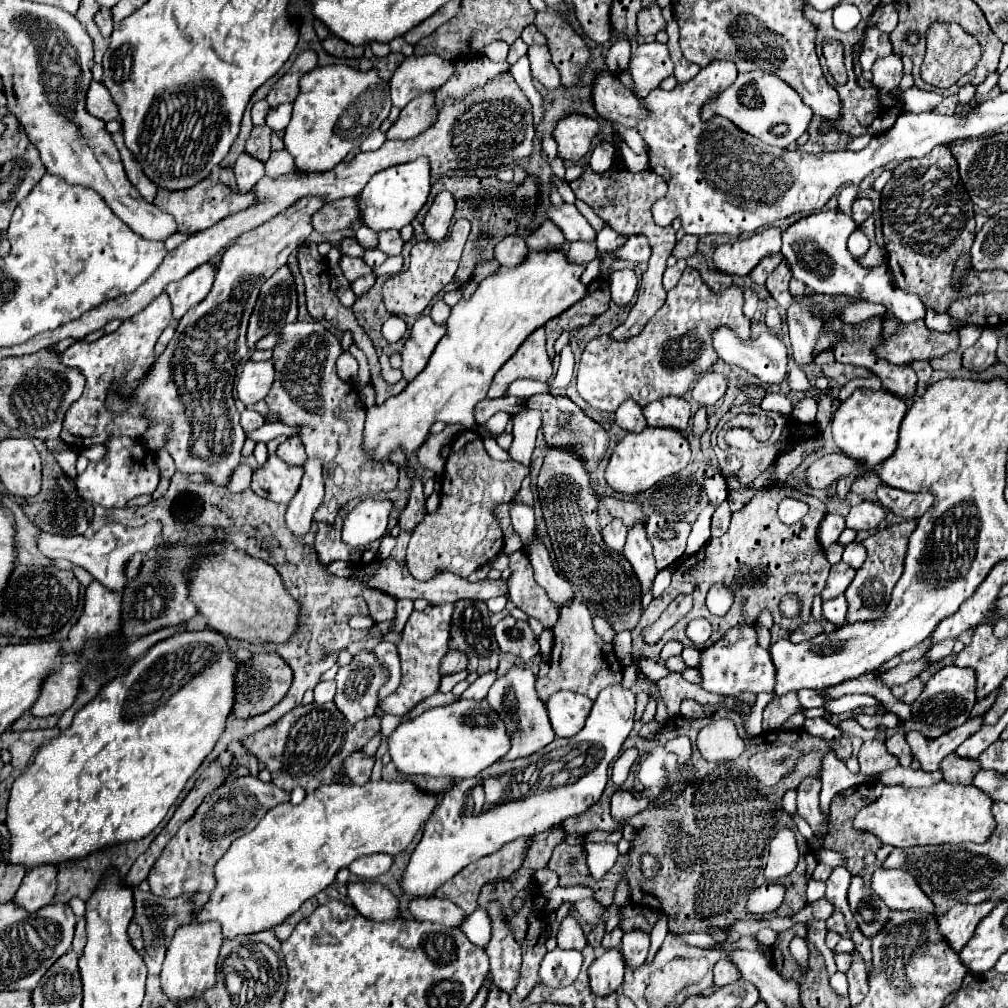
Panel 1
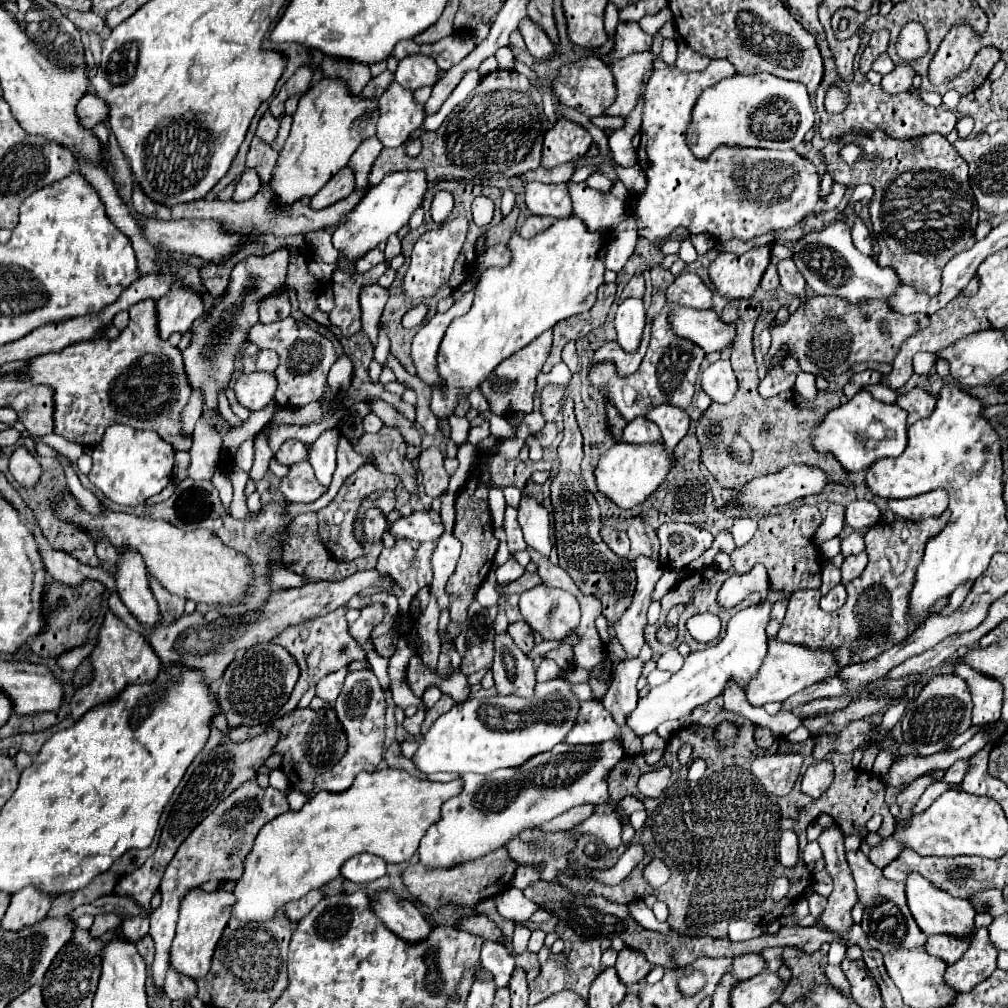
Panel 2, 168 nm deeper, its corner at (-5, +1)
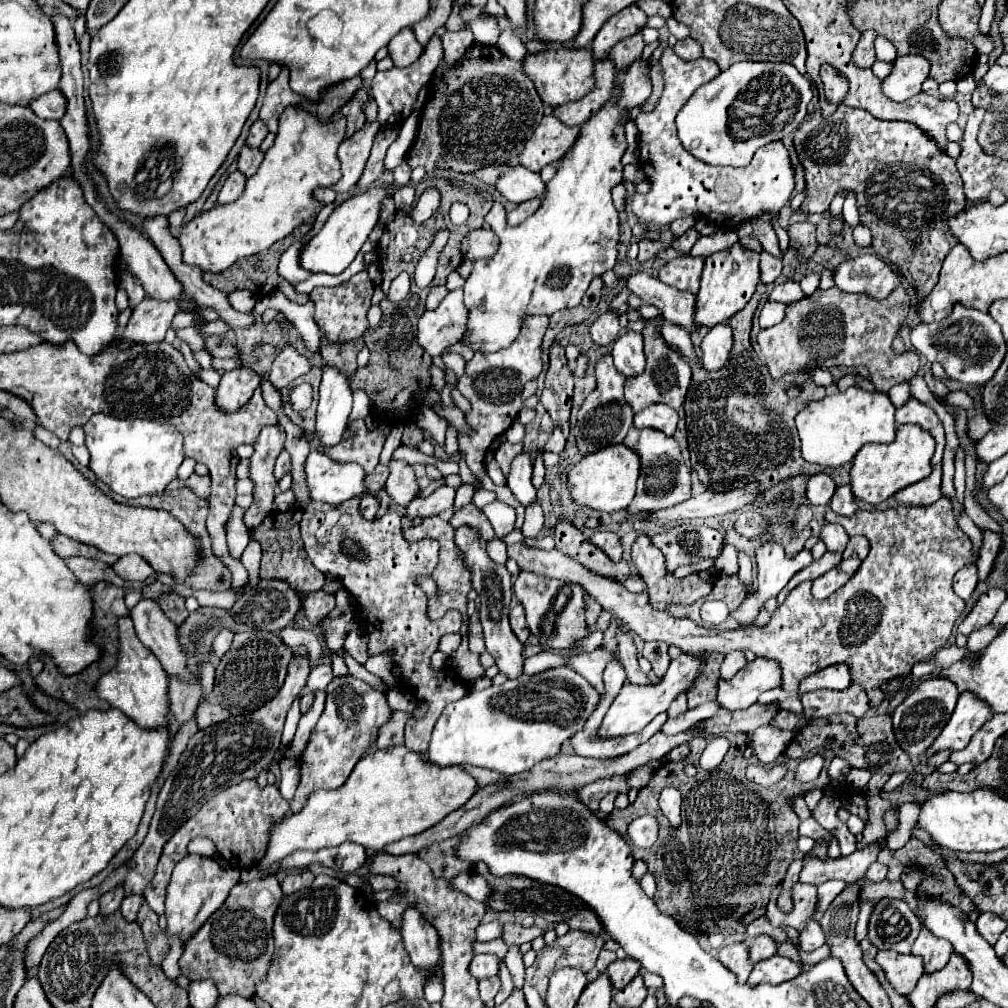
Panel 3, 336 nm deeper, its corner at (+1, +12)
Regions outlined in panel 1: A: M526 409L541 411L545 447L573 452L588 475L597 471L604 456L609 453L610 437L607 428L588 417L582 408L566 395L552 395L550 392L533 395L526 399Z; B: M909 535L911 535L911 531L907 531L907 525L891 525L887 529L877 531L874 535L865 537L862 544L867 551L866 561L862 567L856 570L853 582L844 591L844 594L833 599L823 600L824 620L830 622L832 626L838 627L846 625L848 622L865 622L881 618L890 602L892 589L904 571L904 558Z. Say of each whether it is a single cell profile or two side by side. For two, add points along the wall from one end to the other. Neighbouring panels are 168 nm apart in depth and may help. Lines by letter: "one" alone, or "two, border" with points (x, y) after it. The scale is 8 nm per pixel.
A: one
B: two, border (844, 594), (847, 603), (845, 613), (847, 622)

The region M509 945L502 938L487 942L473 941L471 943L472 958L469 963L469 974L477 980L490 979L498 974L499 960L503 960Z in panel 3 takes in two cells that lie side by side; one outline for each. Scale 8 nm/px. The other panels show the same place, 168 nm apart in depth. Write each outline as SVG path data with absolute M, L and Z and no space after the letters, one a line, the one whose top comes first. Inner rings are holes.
M496 938L487 942L473 941L471 943L472 956L477 954L492 954L497 955L498 960L503 960L508 952L509 945L503 943L502 938Z
M477 954L472 956L469 963L469 974L477 980L490 979L498 974L498 957L492 954Z

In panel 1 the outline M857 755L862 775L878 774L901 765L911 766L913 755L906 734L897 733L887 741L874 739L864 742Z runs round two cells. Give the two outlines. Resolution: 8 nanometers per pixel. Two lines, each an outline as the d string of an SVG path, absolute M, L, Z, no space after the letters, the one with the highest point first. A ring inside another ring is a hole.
M897 733L893 737L889 737L887 741L884 741L885 746L892 755L898 756L900 765L904 768L911 766L913 755L909 744L907 744L906 734Z
M867 741L860 748L857 758L862 775L878 774L900 765L898 756L888 751L884 741Z

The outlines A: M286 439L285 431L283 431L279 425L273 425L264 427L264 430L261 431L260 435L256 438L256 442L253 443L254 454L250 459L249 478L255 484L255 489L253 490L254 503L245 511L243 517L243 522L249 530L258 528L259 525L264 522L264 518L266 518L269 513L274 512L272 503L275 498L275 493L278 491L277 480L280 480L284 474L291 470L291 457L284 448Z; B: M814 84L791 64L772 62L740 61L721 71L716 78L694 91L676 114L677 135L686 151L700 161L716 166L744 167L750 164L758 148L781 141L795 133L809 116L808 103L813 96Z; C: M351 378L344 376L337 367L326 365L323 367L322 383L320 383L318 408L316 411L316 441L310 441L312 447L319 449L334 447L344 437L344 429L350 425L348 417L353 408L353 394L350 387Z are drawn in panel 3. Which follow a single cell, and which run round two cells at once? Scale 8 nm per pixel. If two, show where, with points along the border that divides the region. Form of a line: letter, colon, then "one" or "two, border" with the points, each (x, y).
A: two, border (284, 450), (274, 461), (272, 474), (276, 480)
B: one
C: one

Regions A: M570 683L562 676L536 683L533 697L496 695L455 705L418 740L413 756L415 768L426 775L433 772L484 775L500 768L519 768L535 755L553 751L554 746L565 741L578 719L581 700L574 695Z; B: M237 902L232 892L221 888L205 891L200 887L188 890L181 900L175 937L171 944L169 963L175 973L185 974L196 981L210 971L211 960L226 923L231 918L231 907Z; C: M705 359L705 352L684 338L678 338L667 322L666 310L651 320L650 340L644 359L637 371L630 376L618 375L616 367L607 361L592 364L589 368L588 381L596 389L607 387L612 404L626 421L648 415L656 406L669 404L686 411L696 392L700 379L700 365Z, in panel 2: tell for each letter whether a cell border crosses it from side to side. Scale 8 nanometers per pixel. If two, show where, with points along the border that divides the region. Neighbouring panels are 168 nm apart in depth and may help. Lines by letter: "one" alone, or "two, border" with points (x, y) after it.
A: one
B: one
C: one

